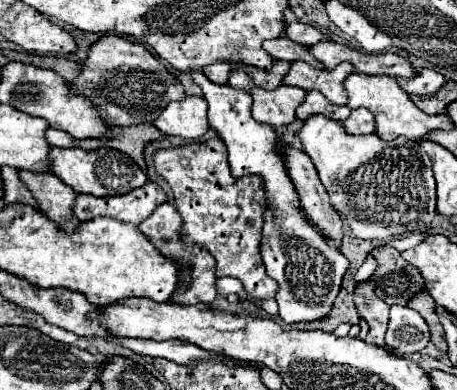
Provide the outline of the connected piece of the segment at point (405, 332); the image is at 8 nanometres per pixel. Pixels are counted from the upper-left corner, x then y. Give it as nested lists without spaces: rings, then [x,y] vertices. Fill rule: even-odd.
[[[403,305],[391,307],[391,321],[387,329],[387,345],[401,355],[411,355],[427,347],[431,333],[423,317]]]

